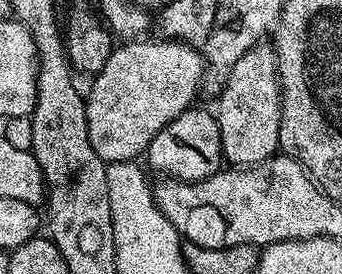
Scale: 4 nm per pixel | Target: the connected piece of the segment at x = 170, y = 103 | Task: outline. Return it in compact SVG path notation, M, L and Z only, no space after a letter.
M129 39L118 44L113 53L103 63L103 71L99 71L93 78L93 86L87 89L85 103L85 123L89 143L95 155L99 155L106 163L131 161L148 150L151 139L167 127L178 115L194 104L197 97L197 88L203 85L203 58L196 48L176 39Z

